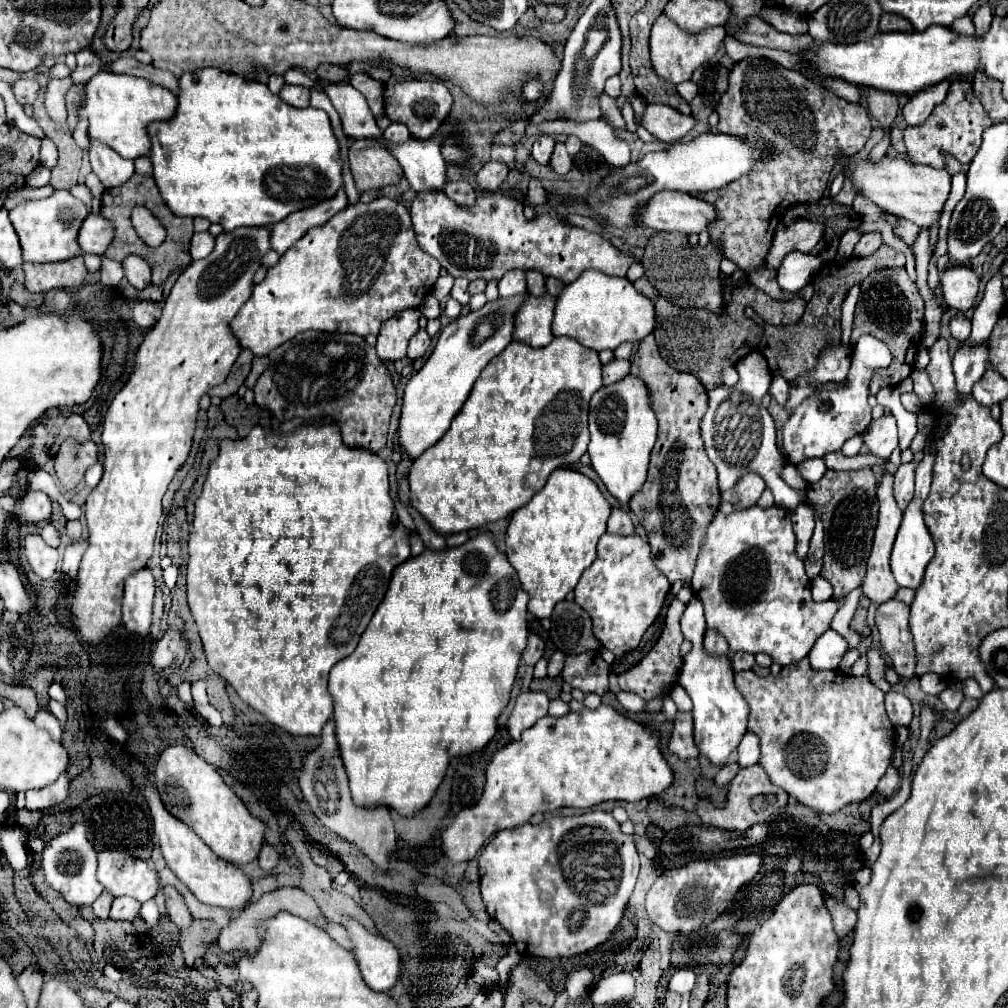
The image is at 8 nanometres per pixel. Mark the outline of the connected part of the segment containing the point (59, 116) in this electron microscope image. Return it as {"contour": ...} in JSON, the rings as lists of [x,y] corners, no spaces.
{"contour":[[[70,78],[64,80],[50,80],[46,92],[44,92],[44,104],[46,110],[50,114],[52,120],[56,122],[64,122],[66,120],[66,104],[64,104],[64,96],[68,92],[68,88],[72,86]]]}

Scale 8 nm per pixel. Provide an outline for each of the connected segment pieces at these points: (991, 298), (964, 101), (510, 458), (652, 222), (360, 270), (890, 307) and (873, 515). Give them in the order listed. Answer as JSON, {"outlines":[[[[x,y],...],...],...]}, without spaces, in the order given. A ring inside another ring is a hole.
{"outlines":[[[[996,274],[984,290],[984,296],[980,300],[980,304],[974,310],[972,316],[972,332],[966,340],[966,344],[982,344],[984,340],[988,340],[994,324],[1000,318],[1000,312],[1004,308],[1004,292],[1002,292],[1002,278],[1000,274]]],[[[954,80],[946,100],[932,110],[928,120],[924,120],[924,124],[920,126],[908,126],[904,130],[908,158],[914,164],[928,164],[934,168],[946,168],[948,156],[954,156],[958,162],[968,164],[980,148],[982,132],[986,130],[986,126],[992,126],[992,120],[984,112],[980,100],[976,100],[972,92],[972,80]]],[[[566,336],[554,338],[544,348],[512,342],[478,376],[468,400],[452,420],[448,432],[416,460],[410,470],[408,504],[438,534],[458,534],[482,528],[522,508],[548,480],[550,472],[580,460],[590,442],[588,402],[602,384],[598,354]]],[[[658,192],[644,208],[644,228],[692,234],[708,228],[716,212],[704,200],[686,192]]],[[[376,198],[372,202],[358,202],[344,212],[338,212],[328,224],[312,228],[300,242],[284,252],[276,266],[268,268],[264,280],[254,286],[252,296],[232,318],[232,334],[240,348],[250,348],[254,356],[266,356],[280,344],[292,340],[304,330],[320,332],[354,332],[360,336],[378,334],[382,322],[396,316],[404,308],[418,308],[432,292],[438,278],[440,264],[420,250],[410,222],[408,208],[390,198]]],[[[884,268],[876,270],[870,276],[862,280],[862,292],[854,314],[854,334],[872,334],[880,338],[892,352],[894,360],[888,366],[888,370],[876,372],[870,382],[870,392],[876,394],[884,386],[898,386],[904,378],[912,372],[912,360],[916,356],[916,350],[920,348],[922,340],[922,326],[924,326],[924,300],[916,288],[916,284],[910,280],[904,268]]],[[[870,468],[854,472],[828,470],[820,482],[808,486],[806,496],[824,524],[826,566],[820,574],[834,586],[834,598],[842,598],[858,588],[866,576],[866,560],[870,556],[874,528],[878,524],[876,476]]]]}

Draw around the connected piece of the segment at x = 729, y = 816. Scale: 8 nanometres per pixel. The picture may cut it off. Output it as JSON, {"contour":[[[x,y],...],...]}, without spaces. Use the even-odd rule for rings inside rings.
{"contour":[[[754,764],[750,768],[740,768],[738,774],[732,778],[730,790],[726,794],[724,810],[706,810],[706,800],[700,800],[696,806],[696,812],[702,818],[702,822],[708,826],[716,826],[716,828],[724,828],[724,830],[748,830],[754,824],[766,822],[770,818],[770,814],[774,814],[778,808],[784,808],[786,804],[788,804],[788,794],[768,780],[768,774],[764,772],[764,768],[760,764]],[[754,798],[766,800],[768,806],[762,810],[754,810],[752,808]]]}

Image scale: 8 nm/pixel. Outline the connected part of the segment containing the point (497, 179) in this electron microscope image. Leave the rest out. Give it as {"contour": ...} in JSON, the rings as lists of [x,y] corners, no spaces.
{"contour":[[[490,160],[486,162],[480,172],[476,174],[478,178],[478,184],[484,188],[484,190],[496,190],[500,184],[504,184],[508,176],[508,166],[504,162],[496,162],[496,160]]]}

